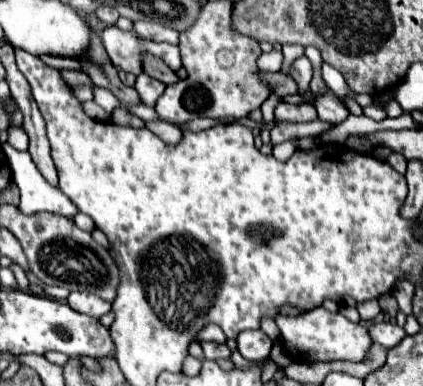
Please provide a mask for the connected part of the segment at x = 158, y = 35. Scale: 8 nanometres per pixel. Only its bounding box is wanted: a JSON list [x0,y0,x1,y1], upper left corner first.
[133,22,179,44]

